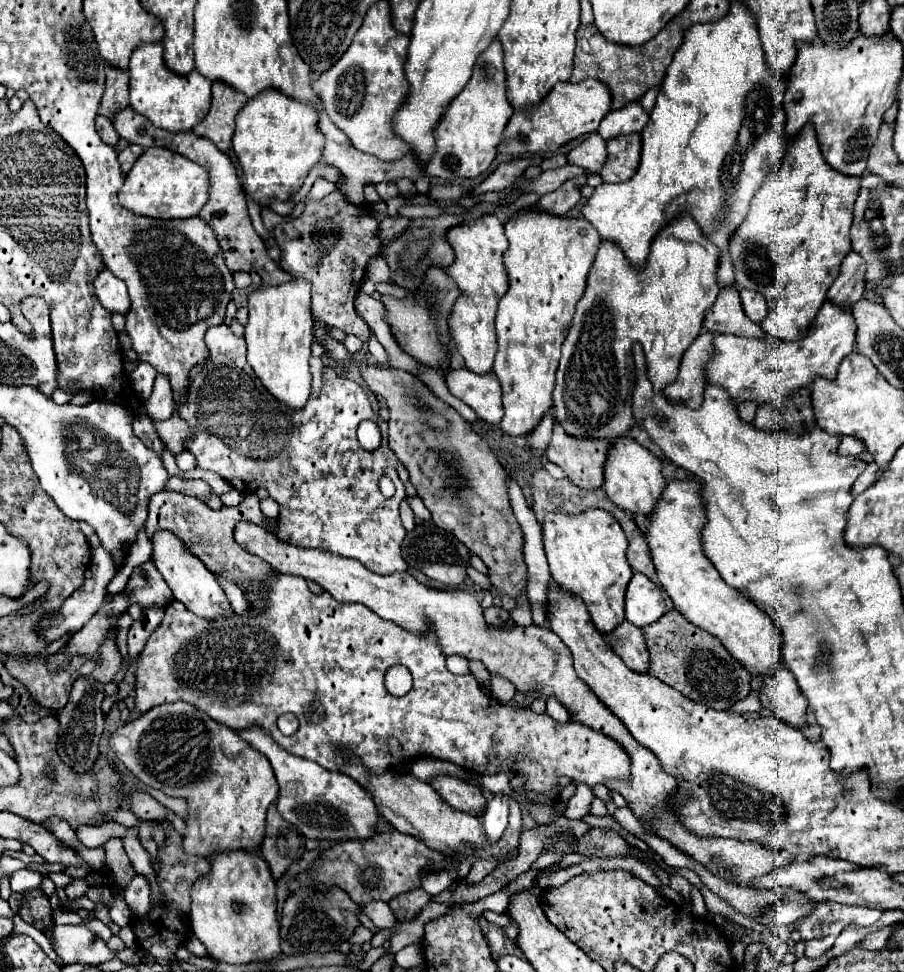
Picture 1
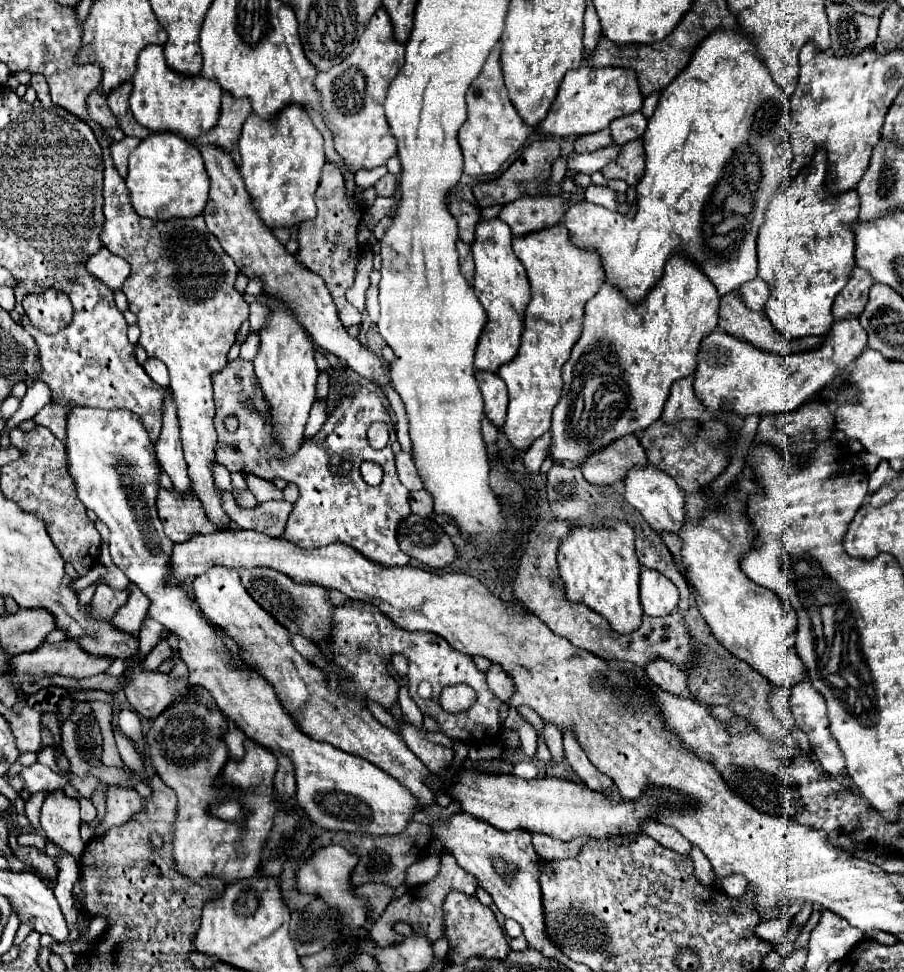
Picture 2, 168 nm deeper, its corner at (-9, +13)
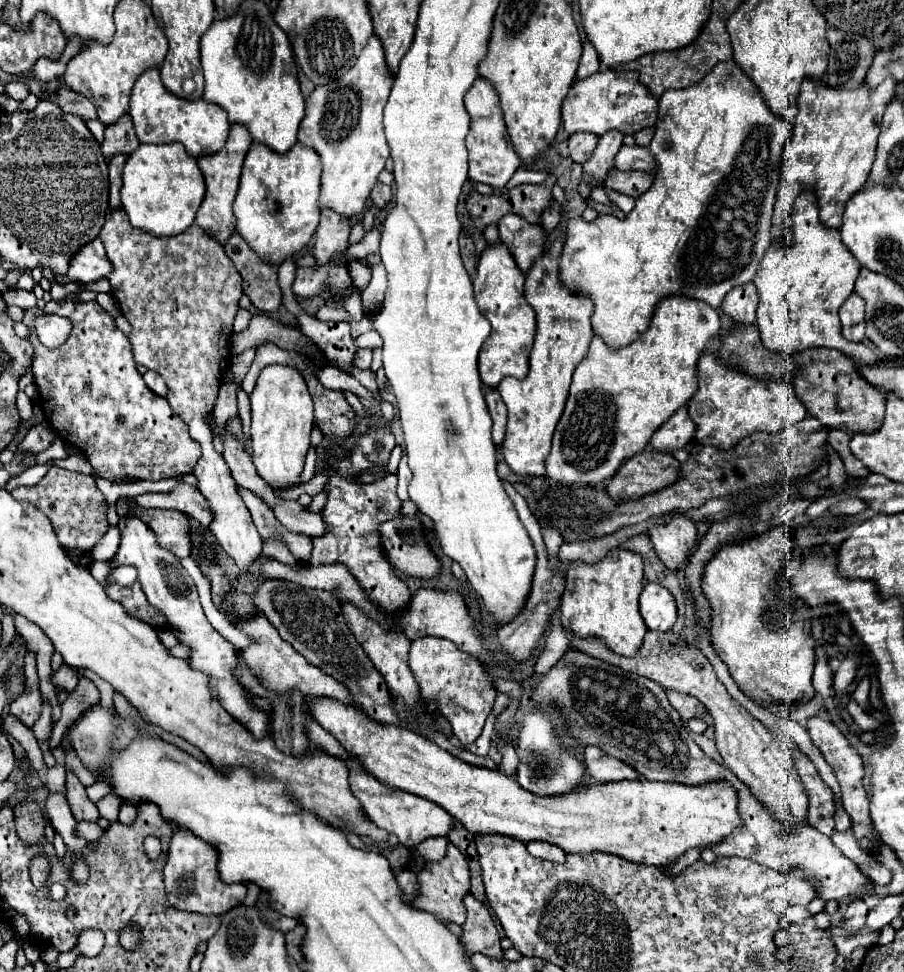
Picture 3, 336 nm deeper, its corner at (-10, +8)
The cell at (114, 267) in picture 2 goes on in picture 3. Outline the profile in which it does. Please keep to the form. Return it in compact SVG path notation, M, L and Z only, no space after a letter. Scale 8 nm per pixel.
M94 238L88 246L84 246L82 250L78 250L68 264L68 272L66 274L54 274L54 280L58 284L68 284L68 282L80 282L80 284L88 284L88 282L96 282L100 278L106 278L110 274L112 266L106 258L104 246L100 242L100 238Z

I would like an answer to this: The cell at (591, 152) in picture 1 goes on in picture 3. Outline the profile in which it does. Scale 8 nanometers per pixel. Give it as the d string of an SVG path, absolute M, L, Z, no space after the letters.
M576 132L568 138L568 148L570 148L570 158L578 164L584 164L590 154L594 152L598 144L598 136L590 134L590 132Z

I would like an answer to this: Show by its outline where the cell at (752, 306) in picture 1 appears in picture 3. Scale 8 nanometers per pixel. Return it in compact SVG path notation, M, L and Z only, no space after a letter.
M752 282L742 284L742 286L736 286L734 290L730 290L730 294L726 294L726 298L722 302L722 312L726 316L730 316L734 322L754 324L758 302L760 302L760 298L758 298L756 286Z

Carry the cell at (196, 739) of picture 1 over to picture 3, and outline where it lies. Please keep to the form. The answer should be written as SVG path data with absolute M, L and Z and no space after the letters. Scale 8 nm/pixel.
M174 830L168 860L164 866L164 886L170 906L184 912L196 912L196 914L214 914L222 916L234 906L240 906L246 896L244 884L224 884L216 870L216 852L210 844L200 842L200 838L194 838L194 834L184 830Z

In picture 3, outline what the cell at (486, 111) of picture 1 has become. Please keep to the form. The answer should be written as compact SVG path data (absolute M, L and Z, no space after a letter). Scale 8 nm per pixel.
M478 78L472 84L472 88L466 92L464 106L470 114L470 132L466 136L466 146L470 152L468 176L474 182L482 182L492 186L494 190L500 190L508 184L520 162L518 162L518 154L514 154L514 148L510 146L510 138L506 138L506 124L502 122L502 110L498 106L498 96L494 94L494 86L490 86L490 82L486 82L484 78Z

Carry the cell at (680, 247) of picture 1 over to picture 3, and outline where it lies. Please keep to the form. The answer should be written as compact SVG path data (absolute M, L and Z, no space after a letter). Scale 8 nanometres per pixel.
M670 296L658 304L650 328L630 346L610 350L594 336L586 358L574 372L570 400L566 402L564 414L554 432L552 452L546 460L548 478L552 482L568 484L606 484L618 468L634 454L640 454L648 446L652 434L696 394L696 362L704 352L706 342L716 336L718 330L720 316L712 306L692 298Z

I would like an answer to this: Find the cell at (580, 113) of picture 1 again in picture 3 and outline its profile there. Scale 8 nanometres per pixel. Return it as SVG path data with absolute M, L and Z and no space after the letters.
M596 72L590 78L576 80L562 104L562 124L568 134L592 132L596 136L608 130L636 134L642 128L654 126L658 120L658 100L646 86L638 82L638 72Z

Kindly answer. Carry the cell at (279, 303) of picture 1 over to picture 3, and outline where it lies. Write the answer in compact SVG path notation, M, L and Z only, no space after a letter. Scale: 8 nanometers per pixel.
M272 364L266 366L256 382L250 396L252 404L252 462L258 476L274 490L292 488L300 484L300 474L304 470L304 460L310 448L312 432L312 398L308 394L306 382L296 368Z

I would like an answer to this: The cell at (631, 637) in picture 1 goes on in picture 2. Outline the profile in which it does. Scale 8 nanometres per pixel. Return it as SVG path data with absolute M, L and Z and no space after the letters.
M653 657L645 665L645 671L647 671L647 677L661 689L669 693L677 693L679 697L691 695L687 689L687 675L673 661L663 659L663 657Z

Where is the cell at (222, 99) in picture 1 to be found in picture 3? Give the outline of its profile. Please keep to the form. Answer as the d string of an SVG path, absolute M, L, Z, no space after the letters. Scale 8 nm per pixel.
M232 126L228 142L226 142L222 152L218 152L214 156L198 158L198 166L200 166L204 182L206 182L206 196L204 196L204 202L202 202L202 206L200 206L198 214L196 214L194 224L198 224L206 234L210 234L210 238L218 240L220 246L226 246L228 238L232 236L232 232L236 228L234 212L232 212L232 202L234 202L236 192L238 192L240 170L242 170L242 162L244 162L244 156L248 152L250 144L252 144L250 132L244 126Z

